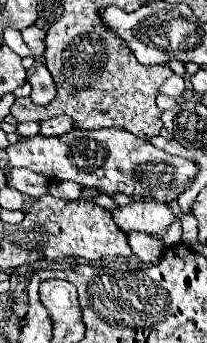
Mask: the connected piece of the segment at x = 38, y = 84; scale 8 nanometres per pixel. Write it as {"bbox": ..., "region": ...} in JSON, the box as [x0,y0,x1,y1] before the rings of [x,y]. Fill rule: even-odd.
{"bbox":[28,62,56,104],"region":[[[42,62],[36,66],[36,70],[28,78],[28,82],[32,86],[30,98],[34,104],[48,104],[56,96],[56,84],[54,84],[48,68]]]}

